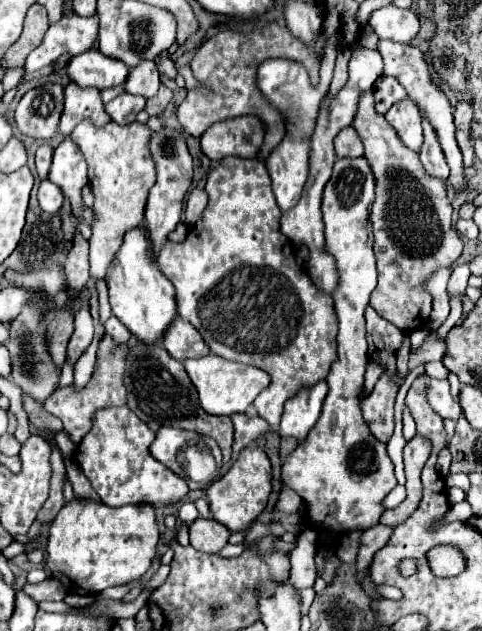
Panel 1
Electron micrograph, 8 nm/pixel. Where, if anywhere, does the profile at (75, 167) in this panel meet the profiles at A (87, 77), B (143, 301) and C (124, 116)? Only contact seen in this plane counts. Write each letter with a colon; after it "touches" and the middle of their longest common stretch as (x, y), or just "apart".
A: apart
B: apart
C: apart

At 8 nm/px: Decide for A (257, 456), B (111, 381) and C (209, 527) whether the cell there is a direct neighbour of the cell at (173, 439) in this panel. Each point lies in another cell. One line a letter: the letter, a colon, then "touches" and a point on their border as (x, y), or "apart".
A: touches (212, 481)
B: apart
C: apart

